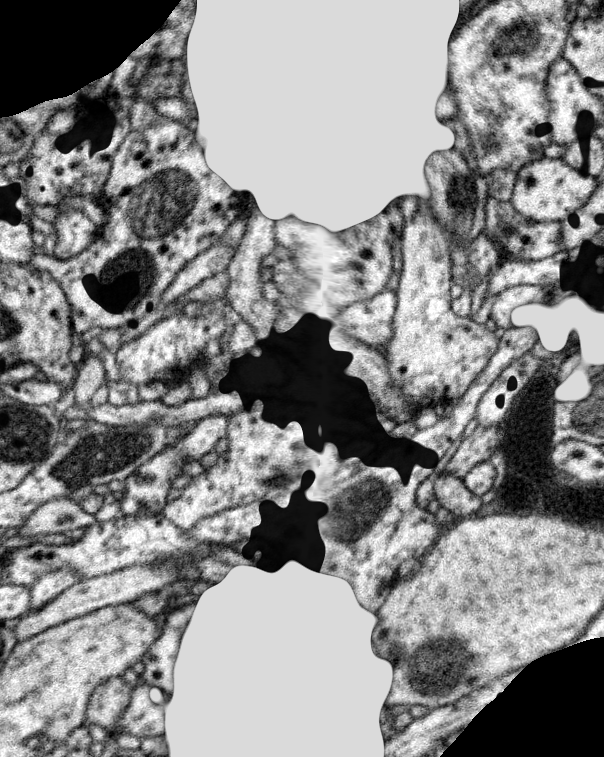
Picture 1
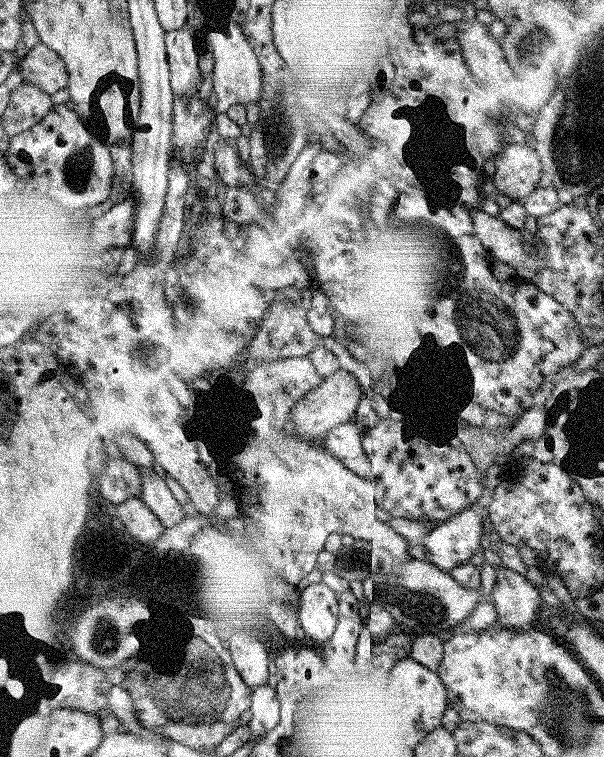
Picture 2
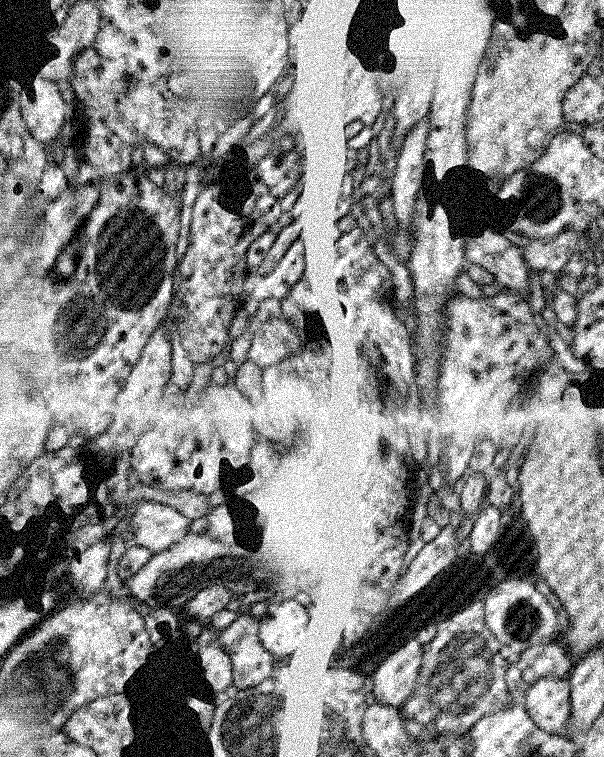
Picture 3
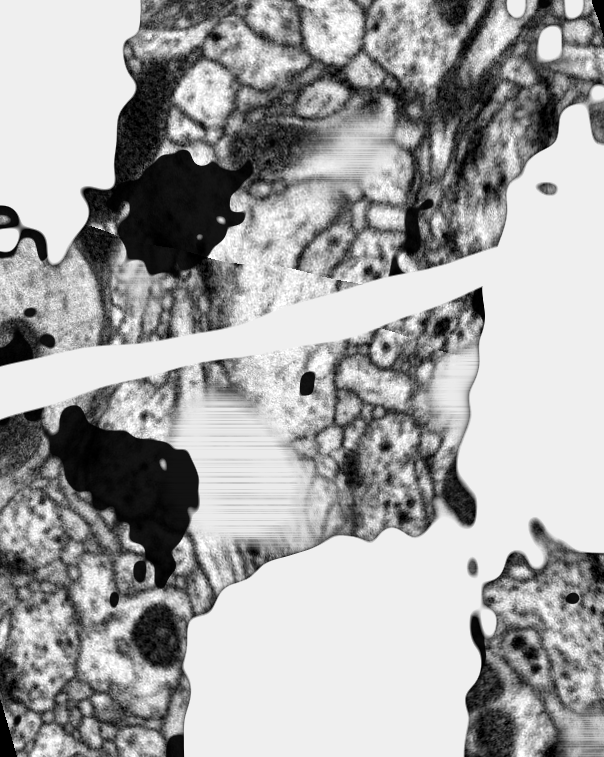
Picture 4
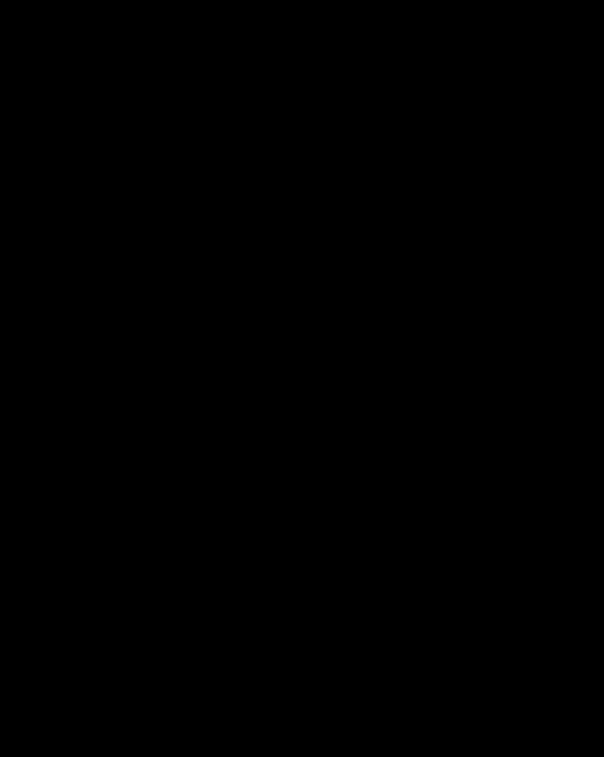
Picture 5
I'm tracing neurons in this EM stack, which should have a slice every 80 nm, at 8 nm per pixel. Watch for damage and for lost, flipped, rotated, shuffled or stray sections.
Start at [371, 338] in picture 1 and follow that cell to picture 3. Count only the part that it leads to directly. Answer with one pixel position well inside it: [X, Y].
[264, 460]

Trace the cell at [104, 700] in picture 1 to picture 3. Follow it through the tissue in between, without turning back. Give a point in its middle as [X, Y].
[587, 103]

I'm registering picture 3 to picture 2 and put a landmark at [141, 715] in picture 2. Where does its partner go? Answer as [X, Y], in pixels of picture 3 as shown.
[497, 702]

